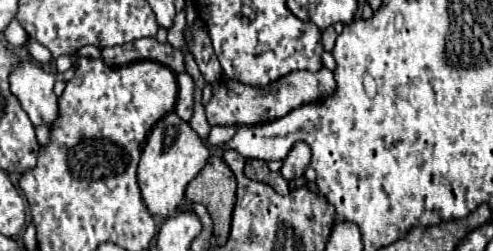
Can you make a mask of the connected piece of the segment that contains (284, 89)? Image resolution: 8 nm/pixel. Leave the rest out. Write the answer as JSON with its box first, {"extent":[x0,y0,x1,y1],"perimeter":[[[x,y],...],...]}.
{"extent":[185,22,335,126],"perimeter":[[[195,22],[193,26],[185,28],[185,42],[189,46],[189,52],[193,54],[205,82],[213,88],[213,98],[207,102],[207,120],[211,126],[255,126],[265,124],[277,118],[283,118],[293,108],[299,108],[307,102],[315,102],[323,96],[329,96],[335,90],[333,72],[327,68],[321,68],[319,72],[291,72],[287,76],[281,76],[279,80],[267,84],[267,88],[255,88],[241,84],[237,80],[231,80],[225,76],[219,60],[215,60],[215,52],[211,48],[211,40],[207,36],[207,28],[203,22]]]}

